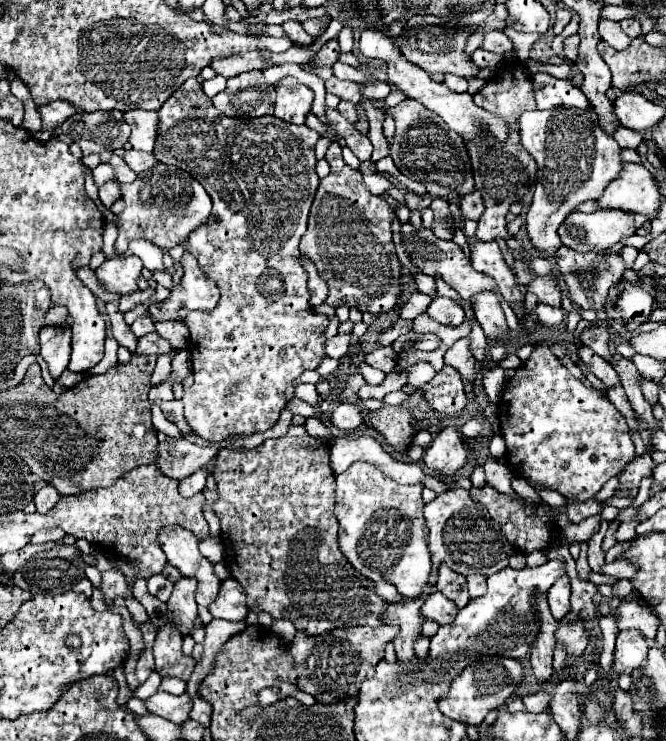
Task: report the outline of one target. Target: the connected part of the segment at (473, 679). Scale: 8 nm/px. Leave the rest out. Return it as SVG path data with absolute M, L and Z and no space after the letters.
M482 657L462 671L462 675L452 683L448 697L438 701L438 707L450 719L462 721L466 725L480 725L492 709L500 709L510 697L514 697L516 687L522 681L524 667L520 661L506 657Z

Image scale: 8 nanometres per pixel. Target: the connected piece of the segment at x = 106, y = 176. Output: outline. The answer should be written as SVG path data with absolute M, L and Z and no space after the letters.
M100 163L100 165L92 171L92 176L98 187L104 185L106 181L116 180L116 177L114 177L114 169L112 169L108 163Z

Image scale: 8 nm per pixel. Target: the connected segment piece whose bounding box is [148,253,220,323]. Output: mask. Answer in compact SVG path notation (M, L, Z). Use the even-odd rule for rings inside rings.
M182 255L182 279L178 285L172 285L170 297L164 303L156 303L148 309L154 323L160 321L182 321L190 311L212 311L218 305L220 291L214 281L210 281L194 255Z

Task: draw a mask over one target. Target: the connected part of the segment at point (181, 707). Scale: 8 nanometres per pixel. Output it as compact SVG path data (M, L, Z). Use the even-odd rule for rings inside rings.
M158 691L156 695L152 695L148 701L146 701L146 707L150 713L166 719L166 721L172 721L176 725L182 725L188 717L190 717L190 709L192 709L192 699L188 693L182 693L182 695L170 695L170 693L164 693L164 691Z

